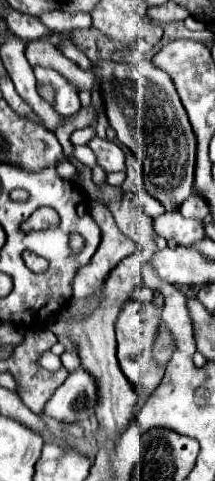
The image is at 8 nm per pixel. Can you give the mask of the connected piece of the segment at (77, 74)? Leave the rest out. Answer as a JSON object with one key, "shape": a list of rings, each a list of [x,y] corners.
{"shape":[[[48,39],[28,41],[24,53],[30,67],[50,67],[78,91],[92,91],[96,87],[100,89],[108,123],[114,127],[118,141],[138,155],[144,167],[146,191],[154,199],[168,209],[178,209],[192,195],[196,137],[180,103],[178,91],[166,71],[158,69],[152,61],[116,63],[110,59],[98,59],[90,69],[82,69],[74,61],[66,59]]]}

